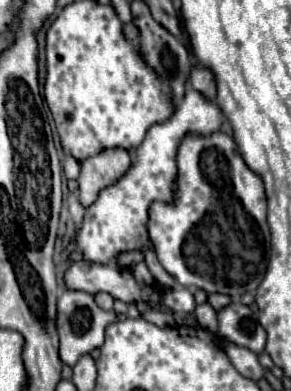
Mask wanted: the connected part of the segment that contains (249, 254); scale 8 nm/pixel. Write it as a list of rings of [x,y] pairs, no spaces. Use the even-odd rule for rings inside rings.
[[[216,131],[208,137],[200,137],[200,135],[186,135],[180,143],[178,149],[178,185],[176,185],[176,201],[172,205],[168,203],[154,203],[150,207],[150,221],[148,221],[148,233],[150,233],[150,241],[154,245],[156,257],[162,263],[162,267],[182,285],[182,287],[198,287],[206,293],[222,293],[222,295],[230,295],[232,299],[238,299],[244,293],[252,293],[258,289],[260,281],[264,279],[266,273],[266,265],[268,265],[268,257],[270,257],[270,229],[266,223],[266,193],[264,193],[264,183],[262,177],[258,173],[254,173],[242,159],[242,155],[238,153],[238,147],[234,143],[232,137],[228,137],[222,131]]]

